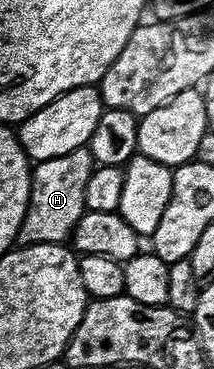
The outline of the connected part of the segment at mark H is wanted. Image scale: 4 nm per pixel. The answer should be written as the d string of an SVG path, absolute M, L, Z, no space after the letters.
M87 146L77 148L73 152L65 152L65 156L53 156L53 160L34 163L31 171L29 204L21 220L17 239L19 246L54 242L63 244L70 239L81 216L87 210L85 184L95 171L96 165L96 160Z

